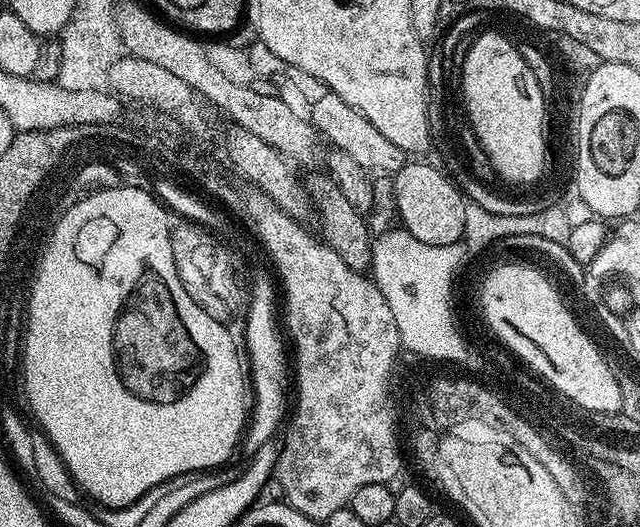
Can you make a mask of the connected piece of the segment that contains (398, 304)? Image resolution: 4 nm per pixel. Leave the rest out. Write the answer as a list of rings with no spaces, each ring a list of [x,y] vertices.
[[[392,229],[384,235],[378,236],[371,245],[370,274],[373,281],[381,289],[385,301],[389,301],[389,310],[393,312],[393,321],[397,321],[397,333],[400,344],[407,347],[415,355],[424,355],[427,359],[440,359],[443,365],[455,365],[455,355],[463,355],[463,343],[456,338],[452,330],[451,320],[457,317],[449,303],[455,283],[455,270],[465,256],[465,247],[462,242],[451,245],[425,245],[425,241],[417,241],[406,229]]]

